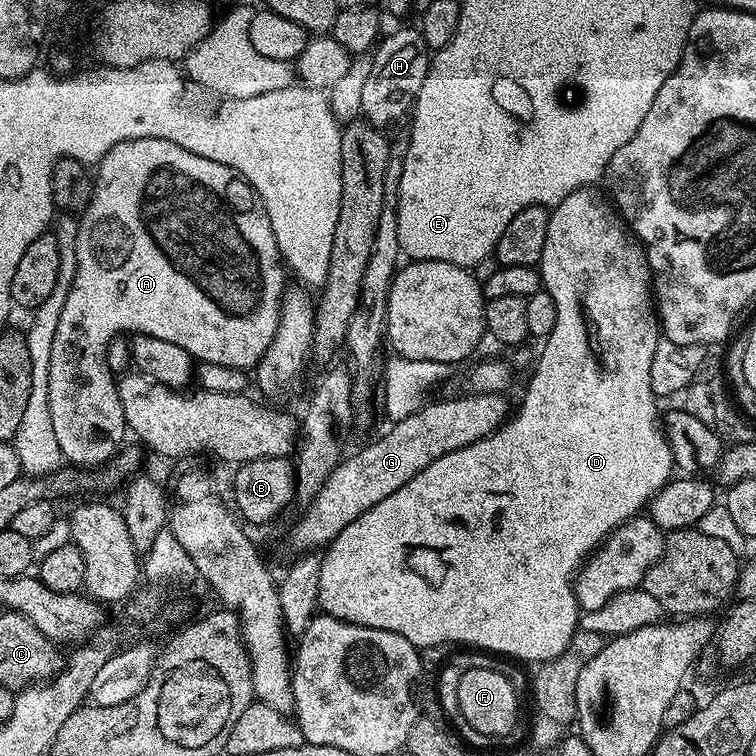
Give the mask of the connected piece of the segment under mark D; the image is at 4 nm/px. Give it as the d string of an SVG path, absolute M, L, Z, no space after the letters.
M592 186L574 190L574 194L566 194L566 198L549 211L546 246L542 246L538 267L543 291L554 298L558 322L554 322L554 330L550 330L543 341L544 349L536 360L536 369L528 380L528 389L520 405L517 408L515 405L514 411L498 430L478 442L470 442L470 446L442 454L438 462L430 462L422 474L414 474L402 490L394 490L394 494L390 494L390 498L382 498L378 506L370 506L366 514L354 518L354 522L350 522L350 526L346 526L342 534L327 545L318 574L317 605L323 615L374 630L390 630L406 638L406 642L418 650L432 648L435 644L460 644L456 646L471 646L489 654L501 652L504 656L535 662L553 660L567 650L582 615L582 609L576 602L576 573L615 528L641 515L674 476L672 447L664 434L661 413L656 413L658 397L652 392L650 384L650 366L662 329L654 303L648 257L644 254L643 244L632 235L609 197L603 191L596 191L600 190Z

